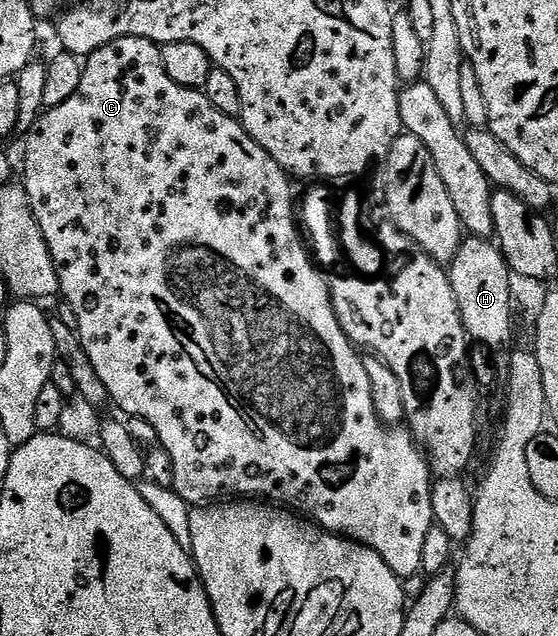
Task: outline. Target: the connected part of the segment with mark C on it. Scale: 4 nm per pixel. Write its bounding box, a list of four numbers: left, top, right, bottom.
[20,38,436,580]

